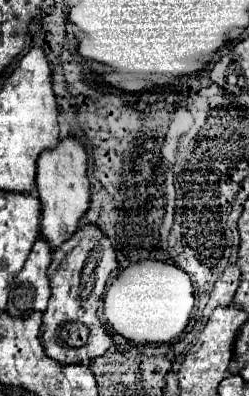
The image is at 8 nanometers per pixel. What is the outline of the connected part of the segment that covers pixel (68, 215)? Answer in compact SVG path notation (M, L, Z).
M67 136L51 150L43 150L37 160L37 194L43 206L41 234L51 242L51 248L61 246L79 226L81 216L89 208L89 180L87 180L87 152L77 136Z

